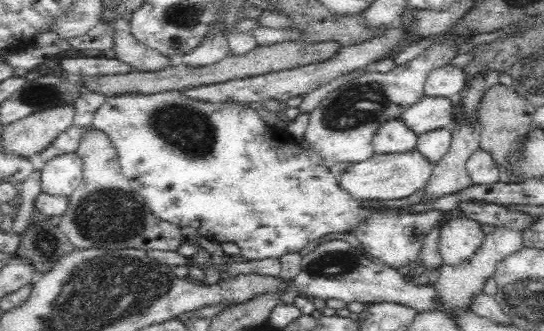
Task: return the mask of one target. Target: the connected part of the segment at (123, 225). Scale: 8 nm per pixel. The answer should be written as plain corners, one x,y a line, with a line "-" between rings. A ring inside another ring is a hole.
91,126
76,154
82,161
83,185
75,188
68,198
68,206
61,215
58,226
74,248
177,251
182,243
187,242
181,228
165,219
157,218
141,197
133,193
128,179
117,163
116,147
102,131

